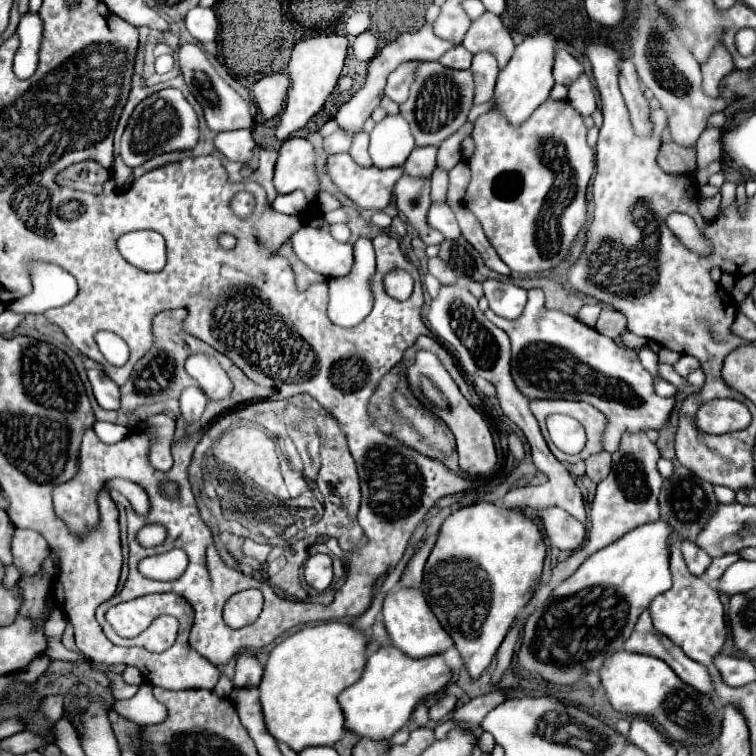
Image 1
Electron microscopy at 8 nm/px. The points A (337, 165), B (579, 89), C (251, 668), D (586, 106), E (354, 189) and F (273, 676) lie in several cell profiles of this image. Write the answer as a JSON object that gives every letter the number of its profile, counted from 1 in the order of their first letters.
{"A":1,"B":2,"C":3,"D":2,"E":1,"F":4}

